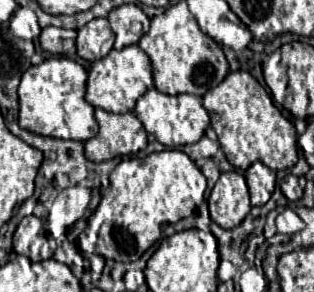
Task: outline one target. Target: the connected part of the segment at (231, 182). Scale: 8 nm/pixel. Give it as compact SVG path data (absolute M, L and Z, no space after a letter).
M223 172L209 196L209 214L221 228L235 228L249 214L249 188L241 174Z

